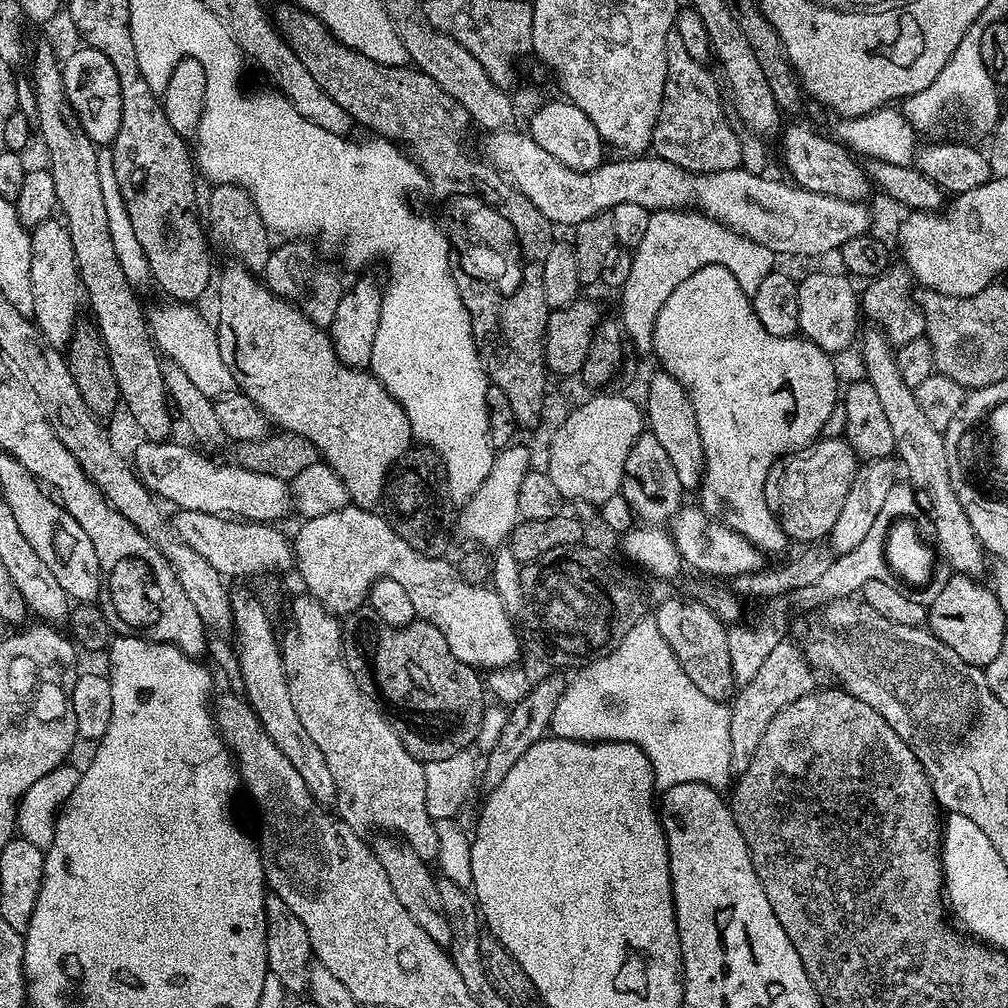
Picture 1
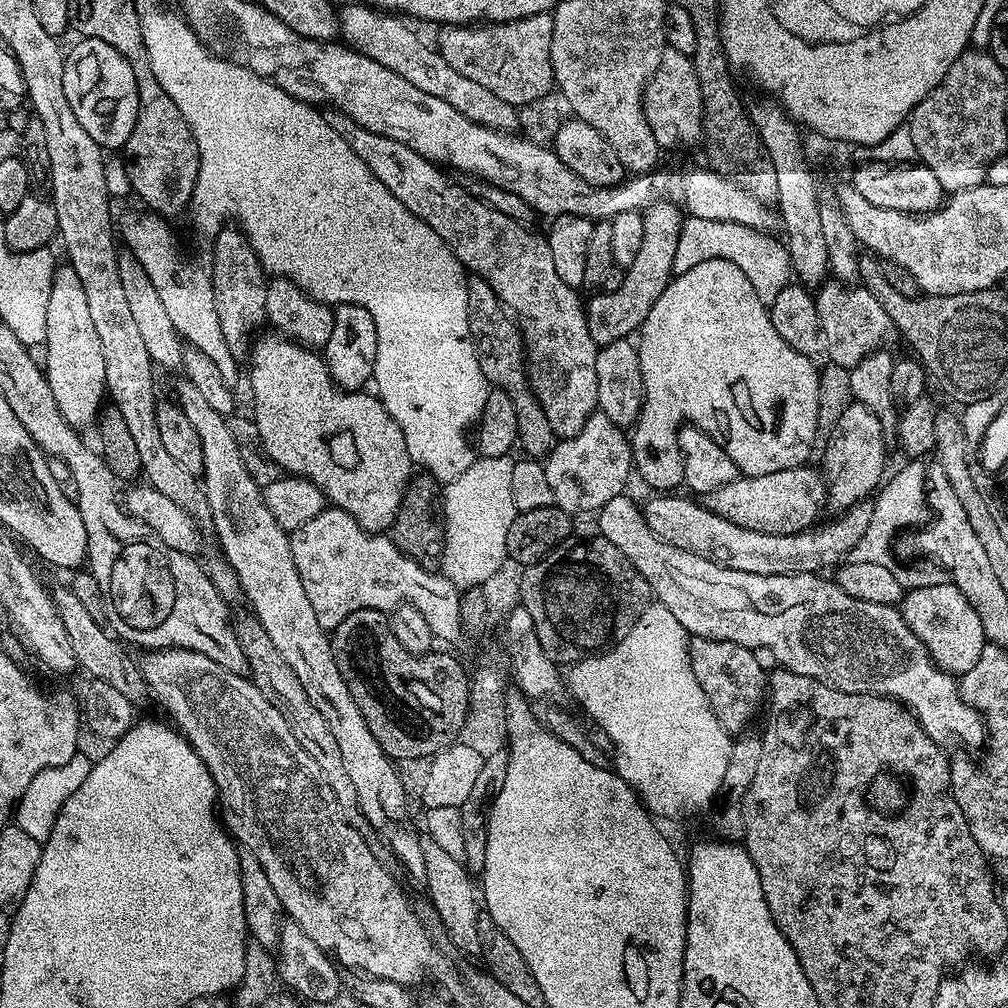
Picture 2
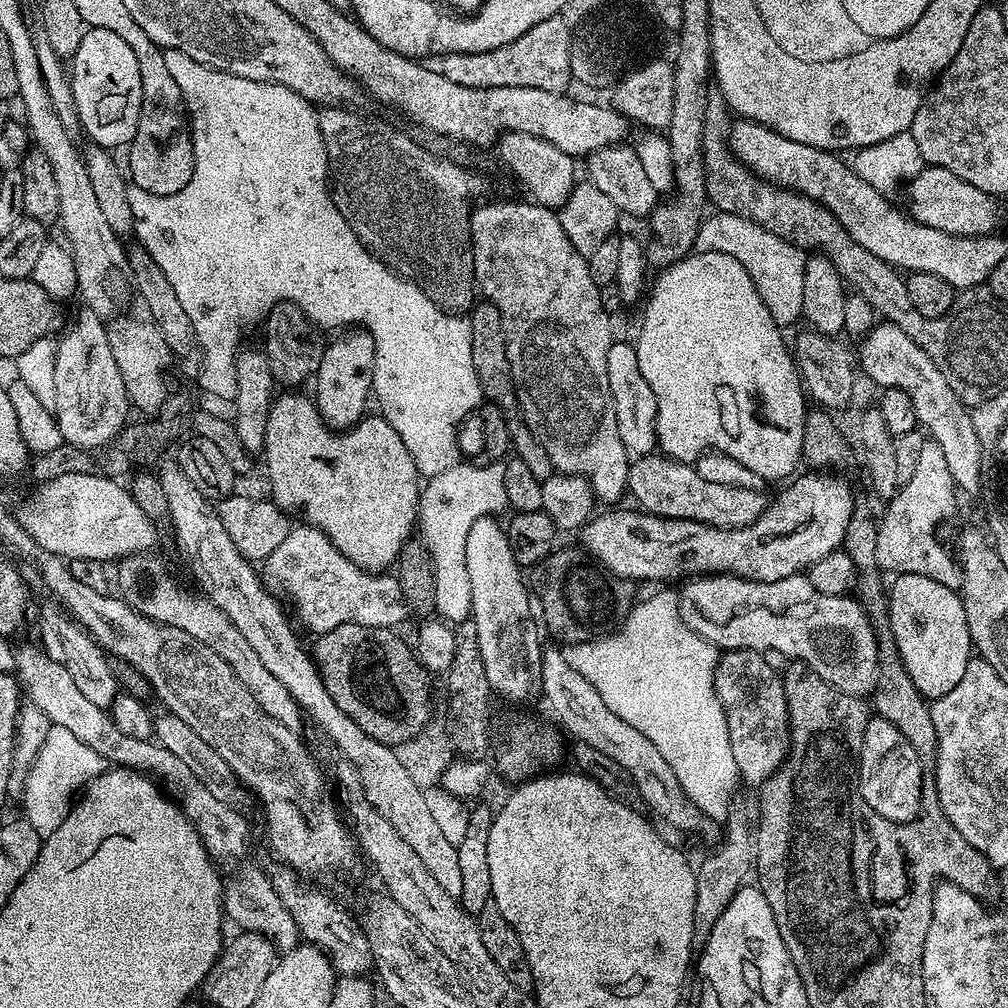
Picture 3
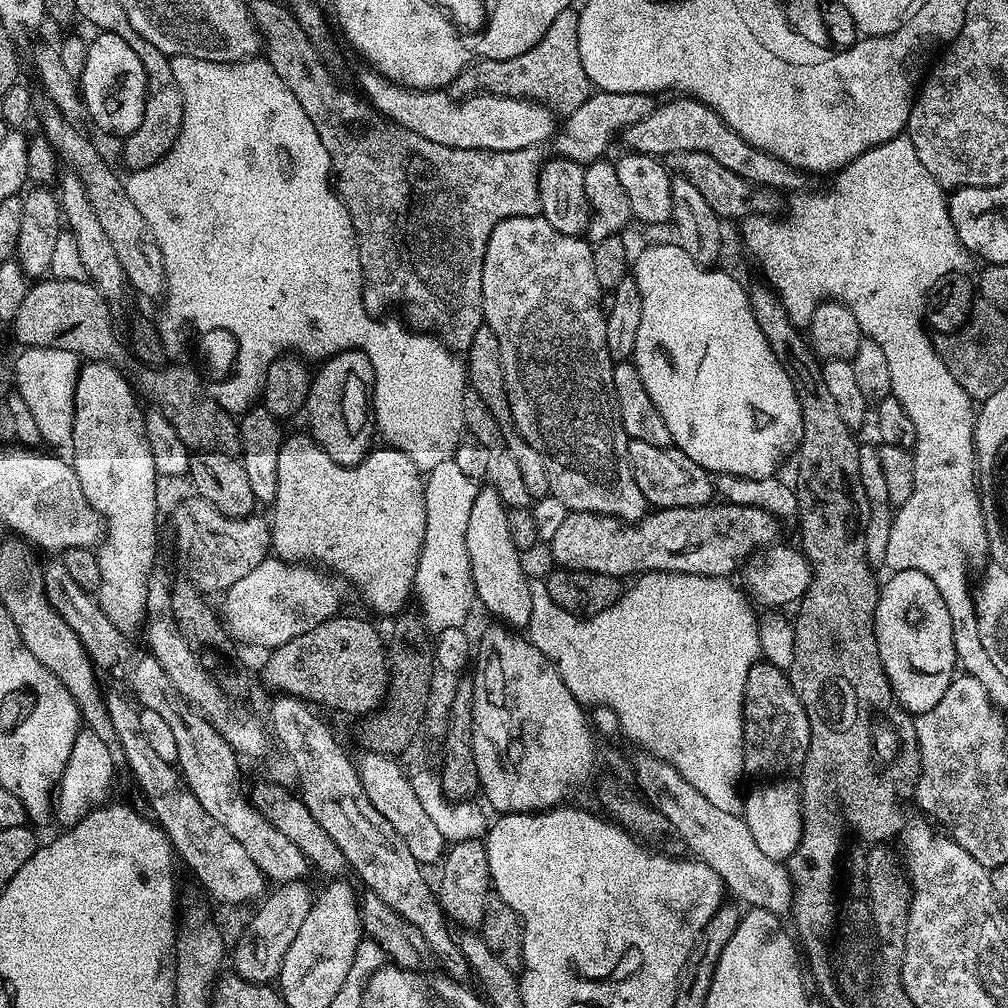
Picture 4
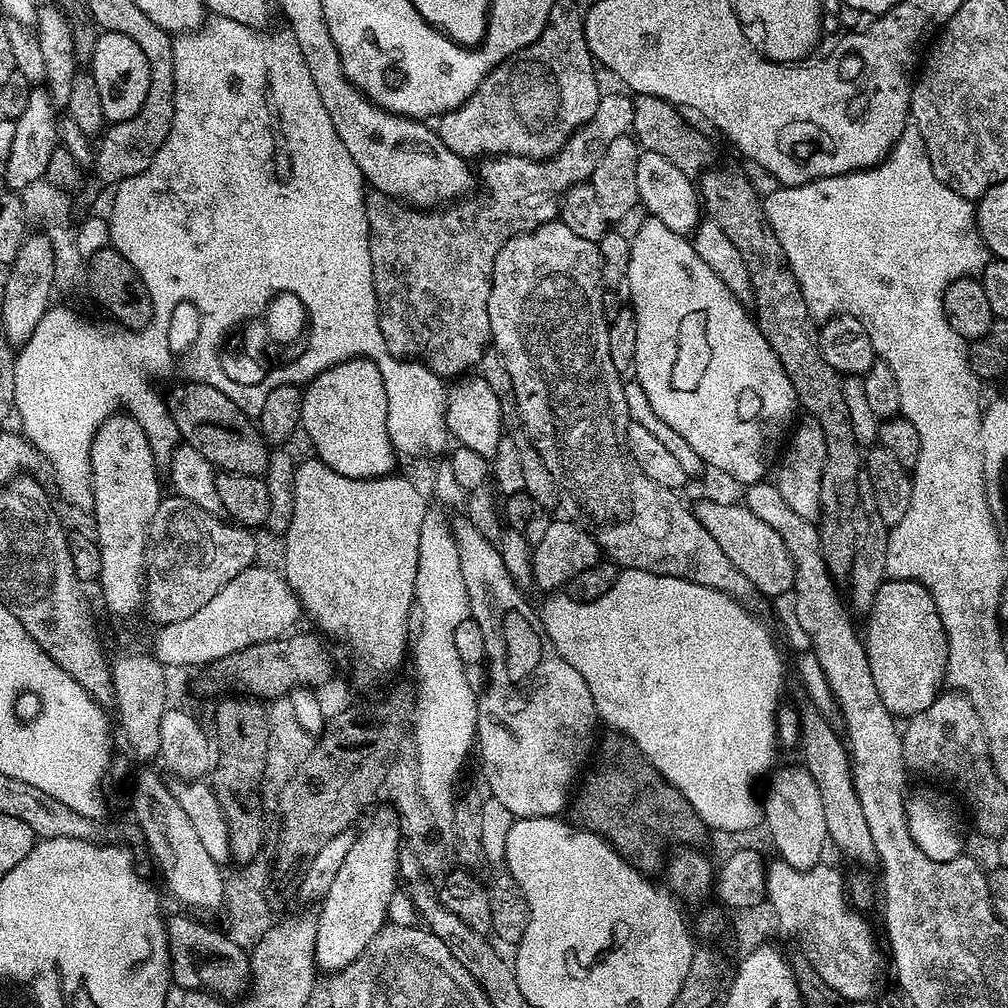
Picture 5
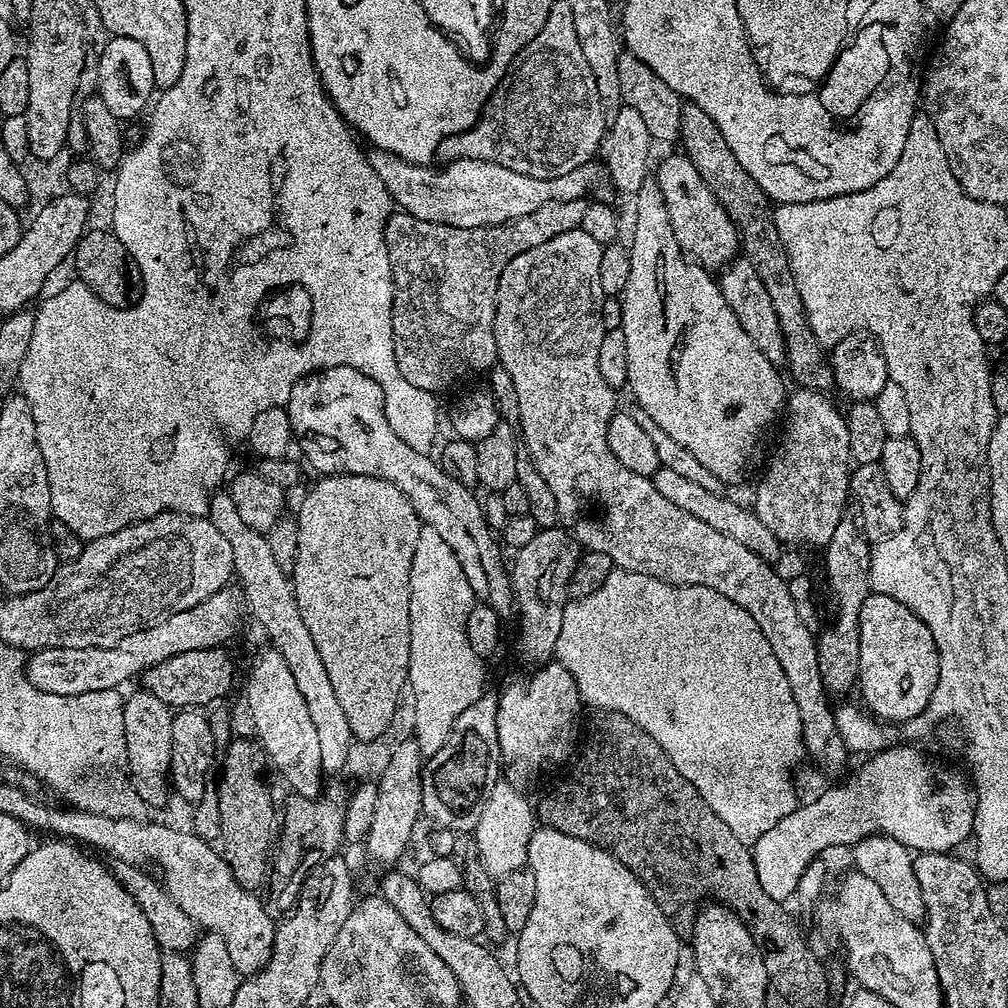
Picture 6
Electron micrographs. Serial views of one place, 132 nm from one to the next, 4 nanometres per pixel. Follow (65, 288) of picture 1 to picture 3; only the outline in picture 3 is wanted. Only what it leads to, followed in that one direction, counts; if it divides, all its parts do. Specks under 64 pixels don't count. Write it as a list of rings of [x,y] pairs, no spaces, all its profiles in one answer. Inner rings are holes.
[[[81,307],[76,321],[69,323],[63,329],[56,345],[54,358],[54,415],[61,428],[63,443],[73,444],[76,447],[96,450],[99,444],[107,446],[123,433],[126,421],[129,419],[130,403],[126,386],[122,382],[122,374],[118,370],[118,362],[114,362],[114,350],[110,350],[110,342],[106,338],[104,324],[94,314],[94,310]]]

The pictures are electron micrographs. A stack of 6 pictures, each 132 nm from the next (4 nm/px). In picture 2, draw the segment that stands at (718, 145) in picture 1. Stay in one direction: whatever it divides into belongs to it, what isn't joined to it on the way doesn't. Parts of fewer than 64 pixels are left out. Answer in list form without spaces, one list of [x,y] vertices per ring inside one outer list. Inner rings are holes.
[[[665,47],[658,70],[650,77],[648,85],[644,88],[644,113],[646,122],[650,122],[650,130],[654,130],[654,142],[658,142],[660,149],[676,148],[679,144],[688,148],[691,144],[701,143],[704,134],[704,107],[702,90],[698,90],[698,74],[694,74],[691,56],[678,54],[678,50]]]

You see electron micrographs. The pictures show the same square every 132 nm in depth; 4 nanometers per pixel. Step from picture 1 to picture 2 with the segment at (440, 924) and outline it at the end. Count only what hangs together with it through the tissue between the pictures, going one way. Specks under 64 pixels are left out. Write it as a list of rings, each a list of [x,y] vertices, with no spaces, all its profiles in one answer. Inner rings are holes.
[[[182,380],[179,384],[176,398],[202,441],[204,462],[202,483],[208,499],[210,525],[212,524],[217,538],[220,539],[220,548],[224,551],[221,552],[223,559],[227,560],[236,571],[243,597],[247,597],[252,603],[251,611],[266,630],[266,634],[270,634],[270,642],[274,642],[274,650],[278,650],[278,654],[286,658],[290,670],[298,674],[298,682],[302,682],[302,690],[306,690],[306,698],[310,698],[314,710],[318,710],[318,714],[322,714],[324,721],[330,725],[334,742],[338,742],[342,753],[346,775],[352,779],[356,806],[364,815],[365,825],[369,829],[372,827],[384,839],[381,840],[383,847],[388,849],[394,860],[396,856],[397,862],[408,871],[409,878],[422,882],[426,878],[426,865],[424,865],[420,845],[422,832],[417,821],[415,824],[411,814],[408,813],[408,792],[404,789],[399,774],[396,773],[397,765],[392,757],[387,756],[382,750],[382,746],[378,746],[378,738],[370,734],[370,726],[366,726],[366,718],[362,718],[362,710],[358,710],[358,702],[354,702],[354,694],[350,694],[342,674],[338,674],[338,662],[334,662],[334,650],[329,633],[322,626],[318,626],[318,614],[314,614],[314,606],[310,606],[310,598],[306,598],[306,586],[302,586],[302,578],[298,578],[298,566],[292,557],[292,541],[289,533],[284,532],[282,526],[278,526],[278,522],[274,522],[274,516],[270,514],[264,502],[262,488],[256,485],[254,479],[247,473],[227,417],[211,408],[207,399],[199,393],[198,388],[187,380]]]

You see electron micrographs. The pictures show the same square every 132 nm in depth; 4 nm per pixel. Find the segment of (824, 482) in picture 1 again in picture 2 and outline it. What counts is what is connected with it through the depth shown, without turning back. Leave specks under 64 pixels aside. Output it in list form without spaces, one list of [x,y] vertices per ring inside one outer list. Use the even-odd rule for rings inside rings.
[[[812,466],[774,470],[774,474],[761,476],[741,475],[734,482],[707,492],[702,503],[718,518],[726,518],[734,526],[746,526],[746,530],[758,530],[758,534],[798,534],[821,519],[820,511],[826,508],[826,485],[823,475]]]

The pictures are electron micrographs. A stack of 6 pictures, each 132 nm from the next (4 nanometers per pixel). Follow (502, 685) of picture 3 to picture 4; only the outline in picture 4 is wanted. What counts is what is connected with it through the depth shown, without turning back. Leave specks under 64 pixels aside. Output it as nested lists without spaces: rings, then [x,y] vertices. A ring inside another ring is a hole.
[[[495,486],[487,487],[477,491],[474,506],[470,506],[470,522],[466,522],[466,550],[470,554],[476,598],[481,605],[484,603],[492,618],[499,618],[513,629],[524,630],[530,622],[530,580],[524,577],[520,565],[522,553],[514,546],[514,538],[510,538],[510,509],[502,502]]]

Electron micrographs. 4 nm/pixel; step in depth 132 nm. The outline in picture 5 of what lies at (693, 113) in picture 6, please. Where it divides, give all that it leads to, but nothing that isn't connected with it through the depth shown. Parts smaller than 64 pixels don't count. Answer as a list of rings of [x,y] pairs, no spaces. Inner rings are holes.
[[[705,171],[698,180],[703,211],[707,219],[718,222],[718,226],[722,226],[722,231],[726,233],[726,238],[730,238],[730,242],[738,246],[738,254],[742,254],[742,262],[746,262],[746,270],[750,270],[756,324],[762,330],[766,342],[770,342],[770,350],[774,350],[778,362],[782,362],[782,370],[786,370],[796,391],[799,407],[803,411],[805,408],[808,411],[807,415],[820,424],[824,431],[826,466],[822,470],[822,494],[820,495],[820,519],[818,521],[820,545],[833,577],[844,578],[852,568],[852,558],[858,547],[858,531],[856,532],[856,520],[852,517],[852,511],[856,508],[856,495],[861,495],[862,492],[858,486],[858,474],[862,471],[862,445],[854,438],[854,426],[850,426],[850,410],[846,406],[842,376],[841,373],[832,369],[830,362],[826,362],[826,358],[822,358],[817,321],[812,319],[810,310],[806,306],[806,298],[802,298],[800,283],[794,278],[786,254],[774,230],[768,224],[761,193],[756,193],[755,186],[740,172],[712,171]]]

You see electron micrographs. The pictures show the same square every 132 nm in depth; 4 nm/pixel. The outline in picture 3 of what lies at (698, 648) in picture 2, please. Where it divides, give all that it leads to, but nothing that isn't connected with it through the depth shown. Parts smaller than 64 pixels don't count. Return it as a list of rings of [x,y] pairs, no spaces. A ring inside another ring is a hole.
[[[749,648],[725,651],[717,659],[714,690],[724,705],[726,726],[730,734],[730,750],[734,750],[734,766],[739,779],[753,786],[765,784],[788,757],[788,707],[784,682],[779,671],[768,665],[769,657]]]

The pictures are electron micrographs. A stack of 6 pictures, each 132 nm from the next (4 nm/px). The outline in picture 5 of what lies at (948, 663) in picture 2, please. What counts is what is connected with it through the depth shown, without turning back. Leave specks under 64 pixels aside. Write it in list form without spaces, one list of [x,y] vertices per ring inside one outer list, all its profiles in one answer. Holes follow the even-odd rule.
[[[885,579],[874,598],[872,609],[866,613],[866,620],[868,633],[865,631],[862,636],[864,649],[870,662],[870,674],[874,674],[874,686],[878,686],[878,695],[886,710],[890,710],[897,718],[918,715],[936,700],[941,691],[940,683],[945,683],[948,671],[948,639],[932,595],[917,580]]]

